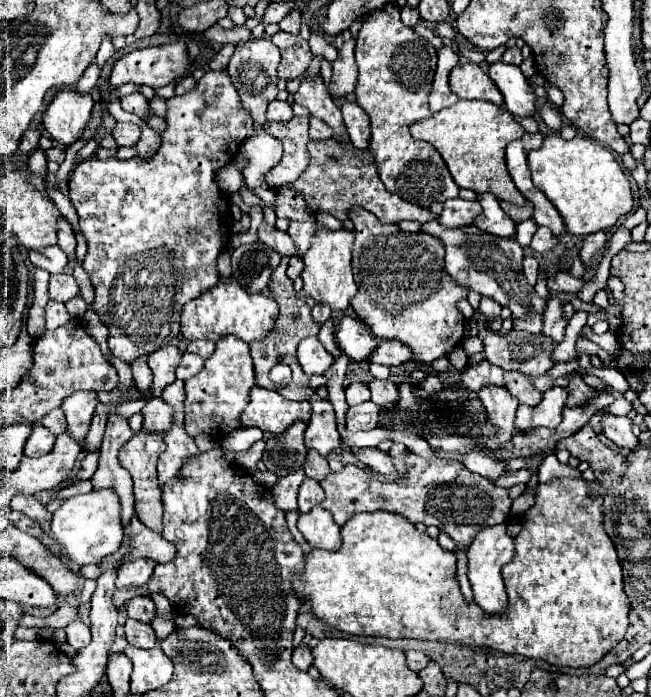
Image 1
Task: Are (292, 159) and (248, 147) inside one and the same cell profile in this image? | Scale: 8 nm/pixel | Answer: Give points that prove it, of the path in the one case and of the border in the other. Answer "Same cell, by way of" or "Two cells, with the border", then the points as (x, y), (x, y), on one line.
Two cells, with the border (266, 131), (271, 136), (279, 139), (283, 145), (282, 160), (273, 169), (270, 169), (270, 172), (266, 175), (268, 188)

